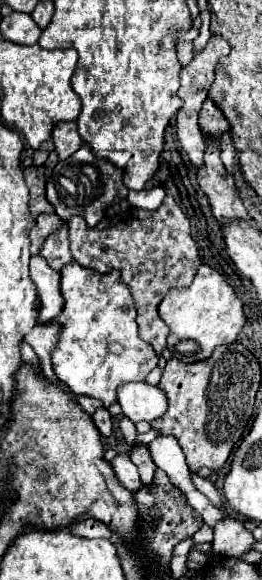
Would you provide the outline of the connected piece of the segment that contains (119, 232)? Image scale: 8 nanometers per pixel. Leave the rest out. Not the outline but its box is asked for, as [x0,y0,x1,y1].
[68,195,200,353]

